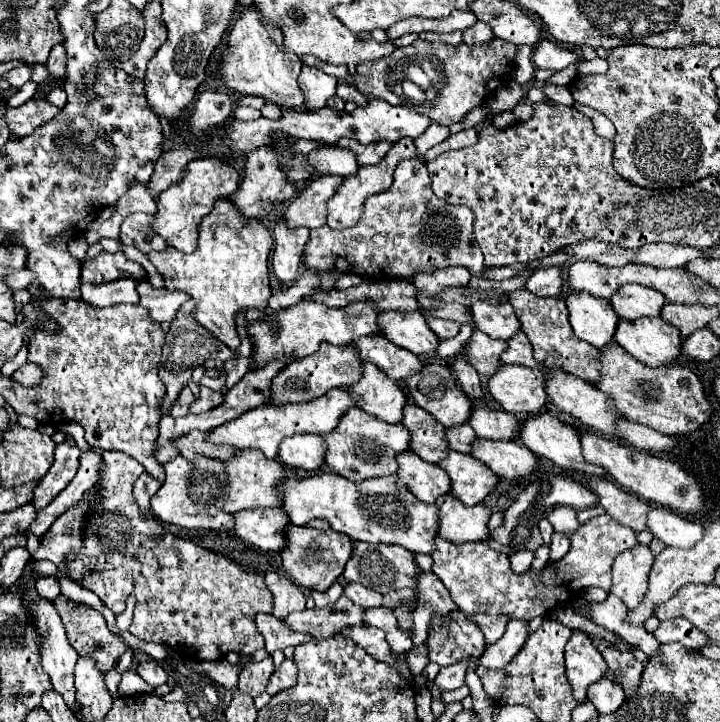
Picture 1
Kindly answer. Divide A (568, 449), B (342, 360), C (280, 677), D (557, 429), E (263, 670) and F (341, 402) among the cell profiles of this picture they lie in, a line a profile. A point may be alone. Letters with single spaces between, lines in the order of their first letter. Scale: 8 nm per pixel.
A D
B
C
E
F

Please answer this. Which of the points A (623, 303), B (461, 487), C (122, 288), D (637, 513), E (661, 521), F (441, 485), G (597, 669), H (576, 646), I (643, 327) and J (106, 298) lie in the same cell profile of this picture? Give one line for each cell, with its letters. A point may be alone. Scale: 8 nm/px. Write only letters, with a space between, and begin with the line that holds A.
A
B
C J
D
E
F
G H
I

